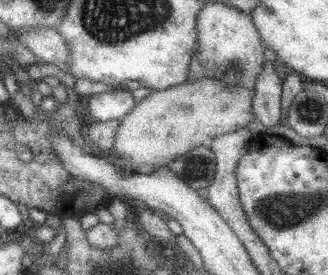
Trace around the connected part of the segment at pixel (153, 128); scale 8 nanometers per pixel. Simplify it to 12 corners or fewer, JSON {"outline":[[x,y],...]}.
{"outline":[[214,77],[154,90],[113,152],[169,166],[256,120],[256,88]]}

